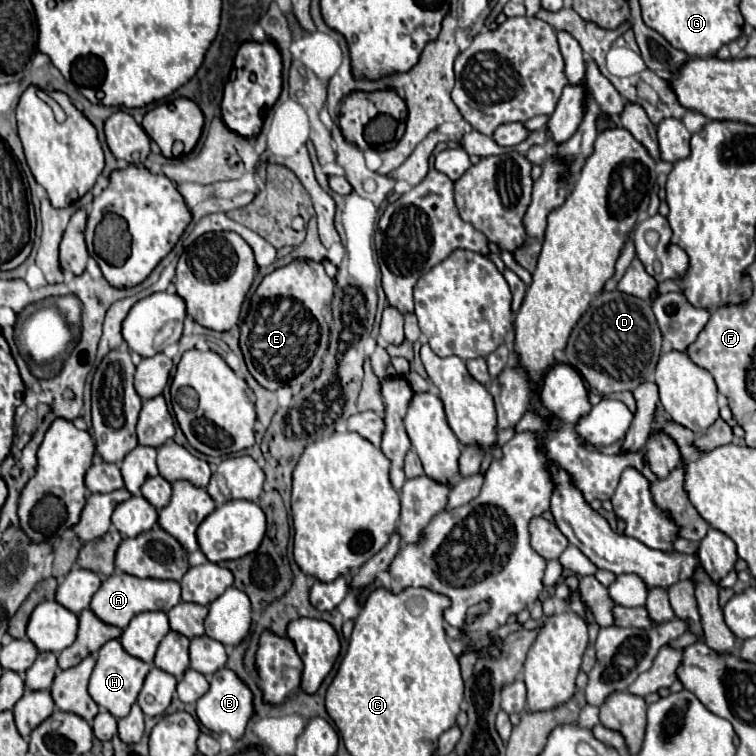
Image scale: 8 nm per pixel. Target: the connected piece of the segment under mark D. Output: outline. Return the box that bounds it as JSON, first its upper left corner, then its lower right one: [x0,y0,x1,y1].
[566,291,662,395]

